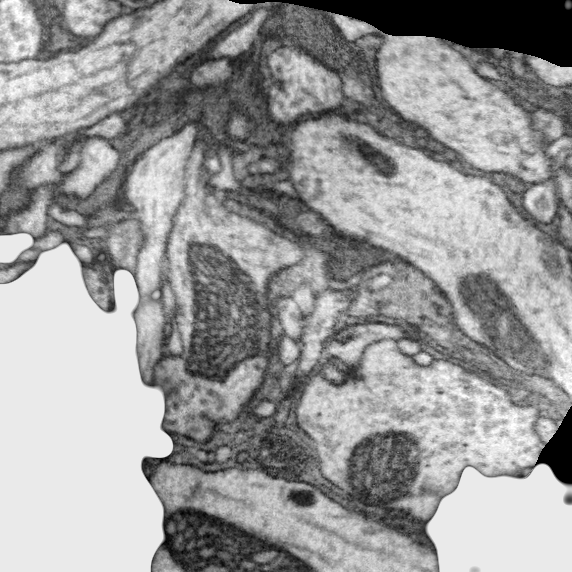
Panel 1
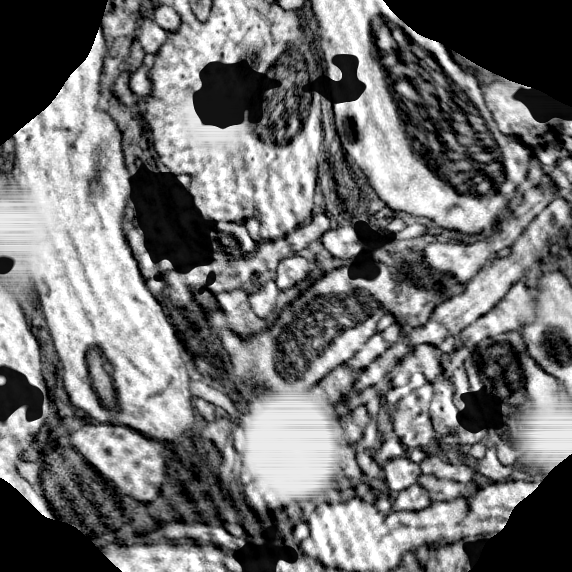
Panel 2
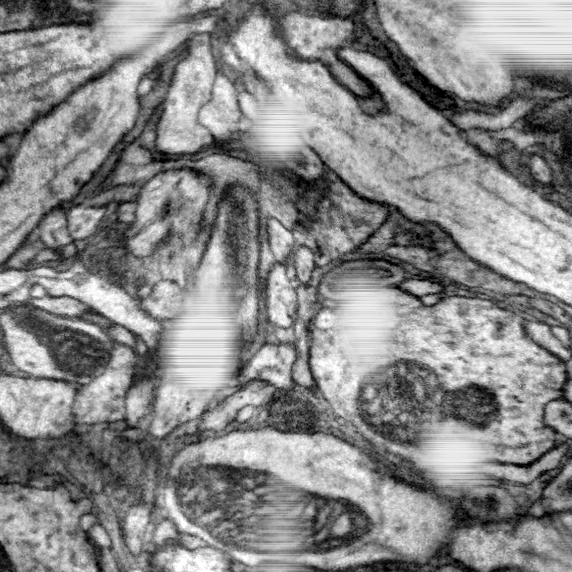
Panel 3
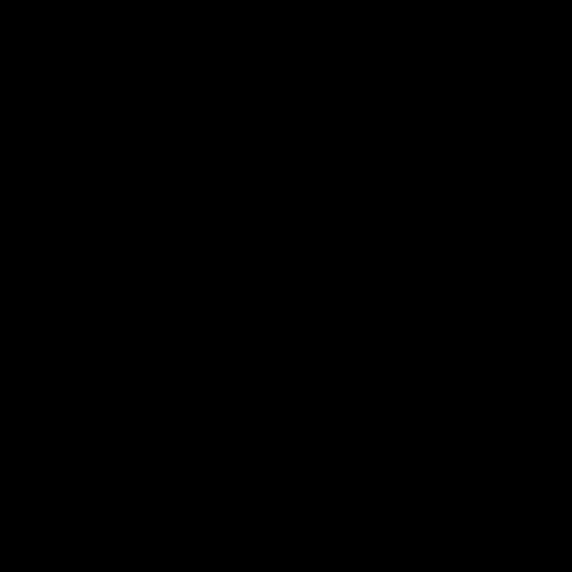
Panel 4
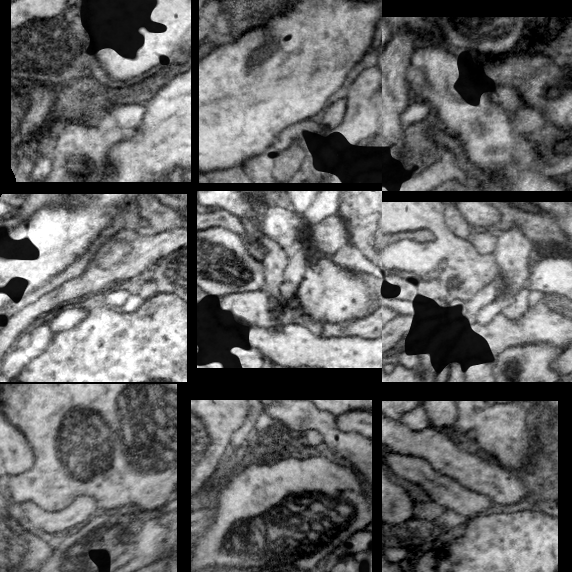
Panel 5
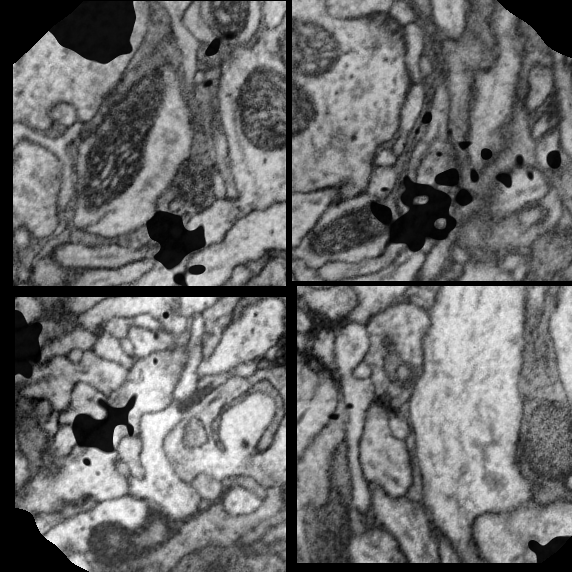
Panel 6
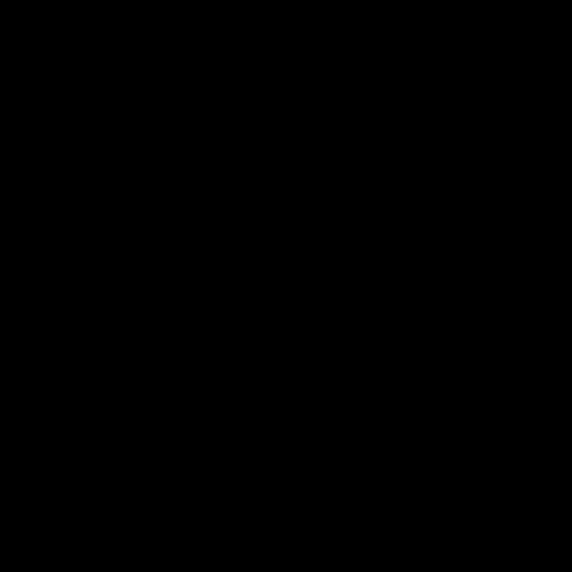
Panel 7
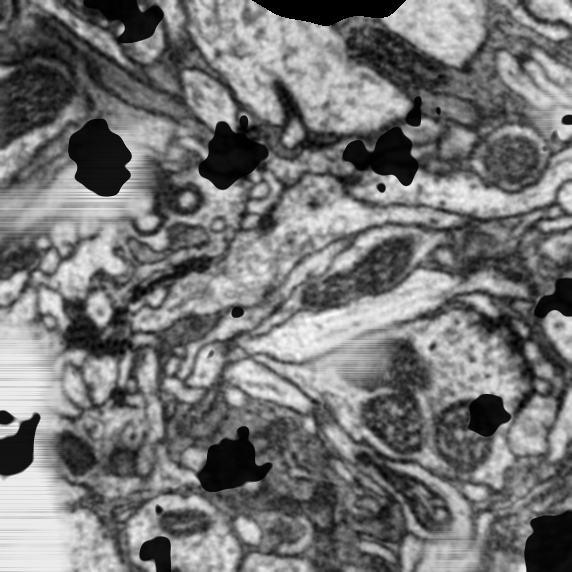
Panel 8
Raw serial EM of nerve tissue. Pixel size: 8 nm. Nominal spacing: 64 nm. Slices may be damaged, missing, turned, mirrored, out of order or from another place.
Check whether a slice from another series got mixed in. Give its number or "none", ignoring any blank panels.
none

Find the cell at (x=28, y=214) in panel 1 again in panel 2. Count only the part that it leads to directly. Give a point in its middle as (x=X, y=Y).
(x=414, y=497)

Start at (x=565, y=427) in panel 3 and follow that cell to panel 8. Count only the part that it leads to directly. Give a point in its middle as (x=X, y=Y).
(x=529, y=437)

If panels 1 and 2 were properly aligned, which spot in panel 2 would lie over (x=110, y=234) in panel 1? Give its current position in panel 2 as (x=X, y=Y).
(x=354, y=449)

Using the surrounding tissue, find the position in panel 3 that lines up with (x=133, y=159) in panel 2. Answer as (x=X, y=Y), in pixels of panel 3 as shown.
(x=488, y=282)

